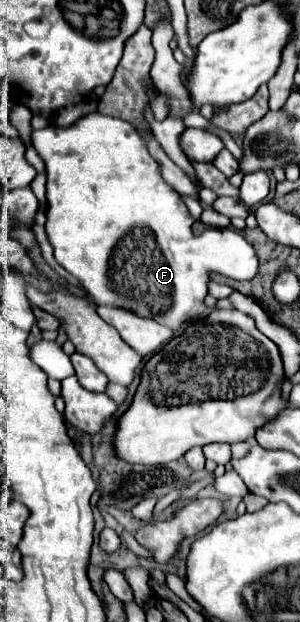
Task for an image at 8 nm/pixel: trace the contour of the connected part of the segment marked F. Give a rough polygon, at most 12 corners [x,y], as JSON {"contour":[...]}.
{"contour":[[133,124],[33,130],[55,260],[95,304],[177,332],[209,272],[257,274],[193,236]]}

